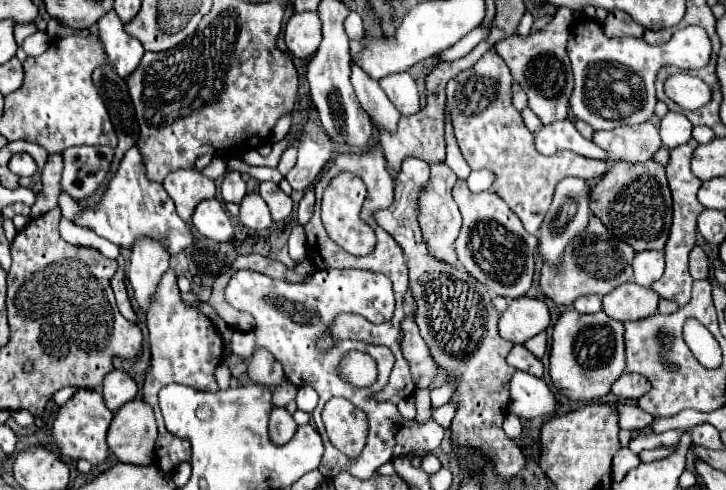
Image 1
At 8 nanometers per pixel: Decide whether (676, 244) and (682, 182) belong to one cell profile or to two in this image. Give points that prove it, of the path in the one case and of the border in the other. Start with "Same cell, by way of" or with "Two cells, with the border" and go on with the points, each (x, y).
Same cell, by way of (678, 213)

